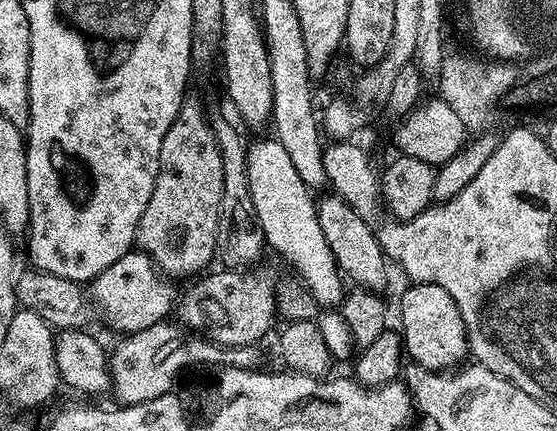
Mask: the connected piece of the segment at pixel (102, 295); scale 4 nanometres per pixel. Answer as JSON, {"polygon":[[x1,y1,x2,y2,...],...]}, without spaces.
{"polygon":[[131,250,112,262,112,266,95,280,89,281,88,295,97,315,106,319,108,327,115,328,118,334,129,334,163,323,169,317,166,315,175,311,176,292,174,296,174,288,169,283,173,284,160,275,145,252]]}

